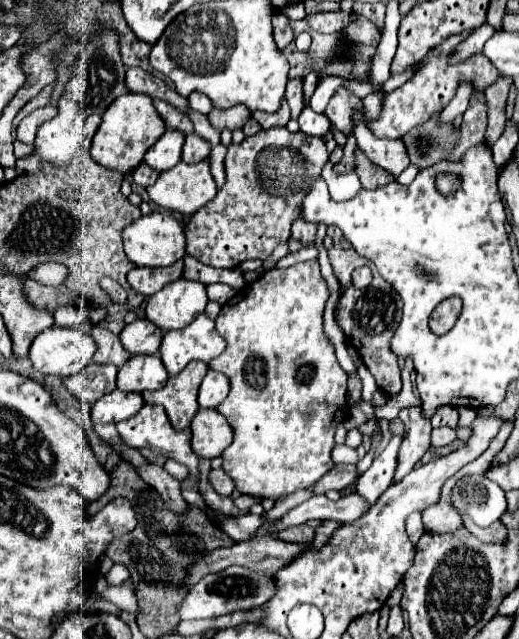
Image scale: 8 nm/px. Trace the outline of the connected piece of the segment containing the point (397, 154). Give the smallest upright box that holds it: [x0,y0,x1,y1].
[354,120,408,178]

